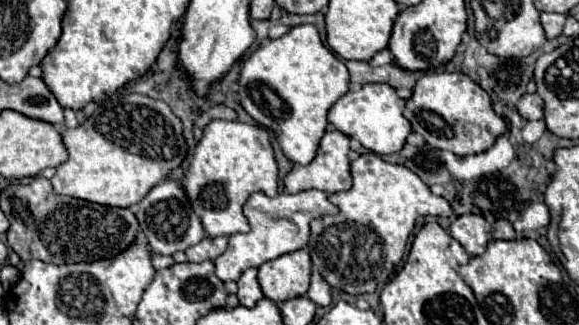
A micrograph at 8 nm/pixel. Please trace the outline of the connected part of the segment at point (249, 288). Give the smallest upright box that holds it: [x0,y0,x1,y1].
[237,269,263,307]

